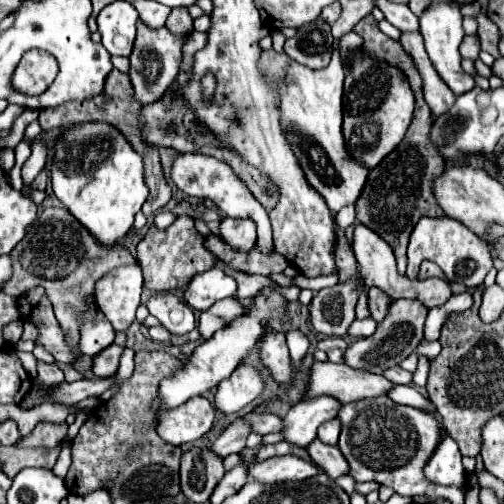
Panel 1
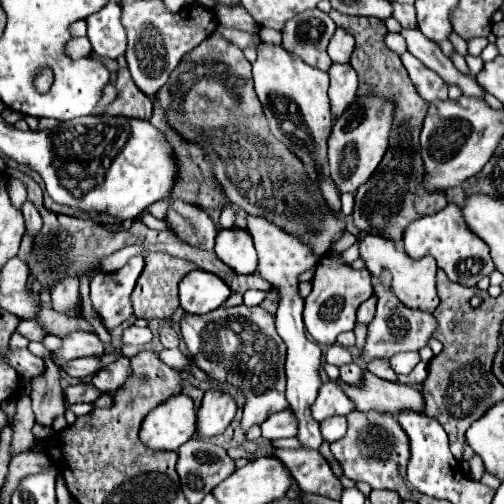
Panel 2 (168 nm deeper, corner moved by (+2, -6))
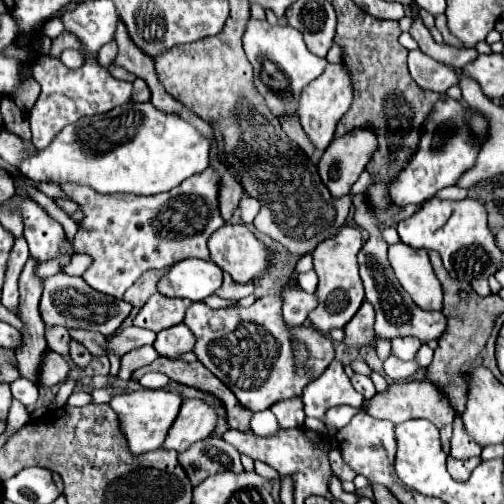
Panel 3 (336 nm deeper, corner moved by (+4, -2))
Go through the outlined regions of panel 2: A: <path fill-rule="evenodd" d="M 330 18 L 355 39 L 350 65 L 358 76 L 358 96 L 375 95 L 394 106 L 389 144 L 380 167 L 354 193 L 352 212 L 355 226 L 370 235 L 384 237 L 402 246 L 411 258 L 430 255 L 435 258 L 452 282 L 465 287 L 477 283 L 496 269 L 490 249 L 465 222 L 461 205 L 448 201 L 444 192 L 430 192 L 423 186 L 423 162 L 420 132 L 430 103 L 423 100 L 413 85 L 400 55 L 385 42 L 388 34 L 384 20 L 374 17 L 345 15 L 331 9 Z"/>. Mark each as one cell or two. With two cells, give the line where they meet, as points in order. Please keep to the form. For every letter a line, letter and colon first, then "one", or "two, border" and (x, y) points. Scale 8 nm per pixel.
A: two, border (448, 201), (435, 213), (423, 215), (411, 221), (402, 230), (402, 245)

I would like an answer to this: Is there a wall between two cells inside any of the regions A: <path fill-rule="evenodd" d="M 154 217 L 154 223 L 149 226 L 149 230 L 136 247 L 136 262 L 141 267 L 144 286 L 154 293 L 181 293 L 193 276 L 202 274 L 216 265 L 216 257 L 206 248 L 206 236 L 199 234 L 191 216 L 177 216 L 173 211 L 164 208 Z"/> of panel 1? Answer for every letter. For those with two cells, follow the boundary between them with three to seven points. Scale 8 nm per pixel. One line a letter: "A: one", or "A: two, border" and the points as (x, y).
A: two, border (178, 216), (164, 228), (158, 227), (154, 222)

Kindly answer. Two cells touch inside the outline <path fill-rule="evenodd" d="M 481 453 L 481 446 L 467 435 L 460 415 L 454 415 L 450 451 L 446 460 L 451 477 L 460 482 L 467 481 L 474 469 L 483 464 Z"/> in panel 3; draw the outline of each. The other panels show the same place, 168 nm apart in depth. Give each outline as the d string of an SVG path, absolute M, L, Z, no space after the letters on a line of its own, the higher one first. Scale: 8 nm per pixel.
M454 415L449 455L455 459L468 460L468 458L480 457L481 453L481 446L467 435L460 415Z
M448 455L446 460L446 468L452 478L457 481L464 482L469 479L475 468L483 464L481 457L468 458L468 460L459 460Z

